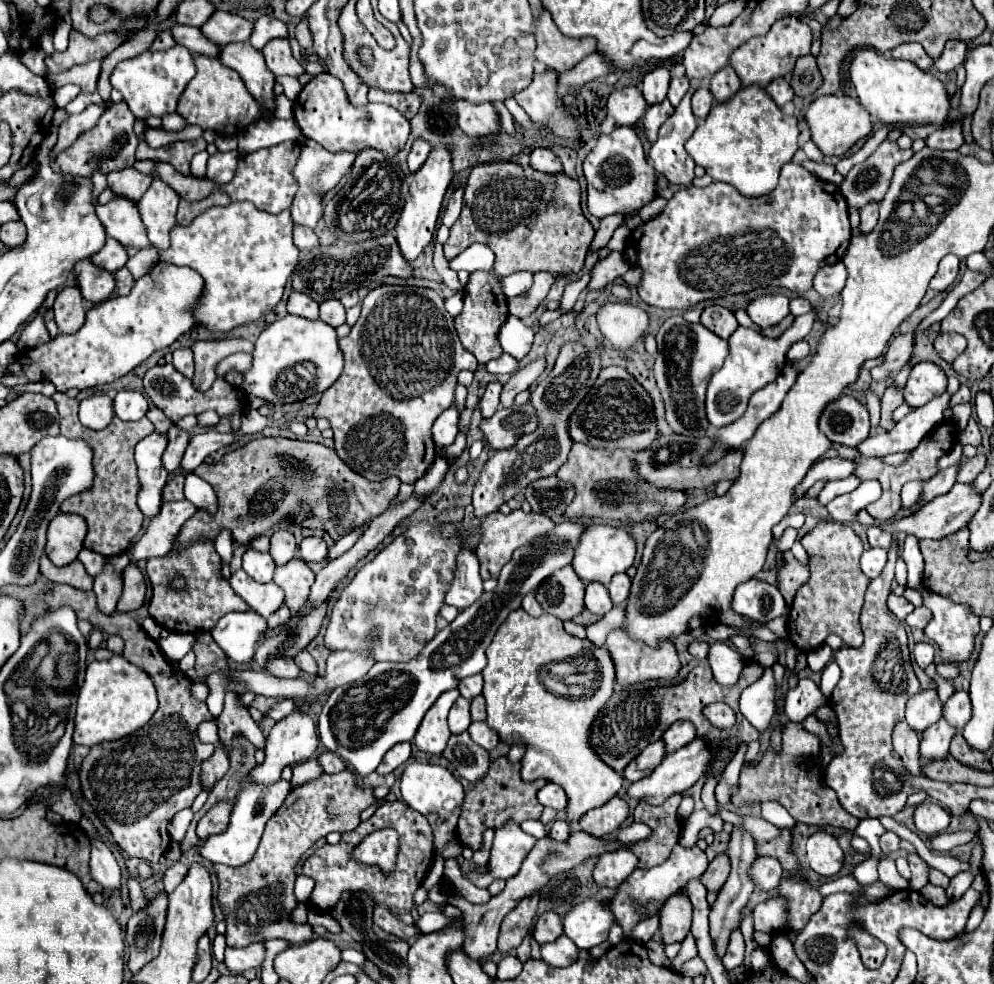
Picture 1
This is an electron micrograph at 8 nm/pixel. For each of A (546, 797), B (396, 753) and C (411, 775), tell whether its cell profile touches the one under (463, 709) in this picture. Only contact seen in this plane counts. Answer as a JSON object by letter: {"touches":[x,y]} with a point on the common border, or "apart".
{"A":"apart","B":"apart","C":"apart"}

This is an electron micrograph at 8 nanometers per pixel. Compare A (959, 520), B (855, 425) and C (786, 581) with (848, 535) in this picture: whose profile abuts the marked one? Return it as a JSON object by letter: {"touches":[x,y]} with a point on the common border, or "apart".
{"A":"apart","B":"apart","C":{"touches":[807,578]}}

